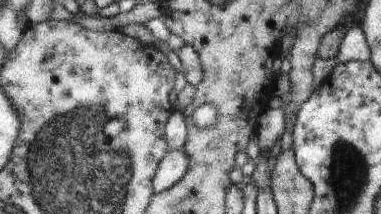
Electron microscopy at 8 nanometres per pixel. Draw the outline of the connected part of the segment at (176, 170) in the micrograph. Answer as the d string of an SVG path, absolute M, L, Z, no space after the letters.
M183 149L168 150L159 162L153 178L154 194L160 194L175 186L185 176L187 166L189 166L189 156L185 156Z

